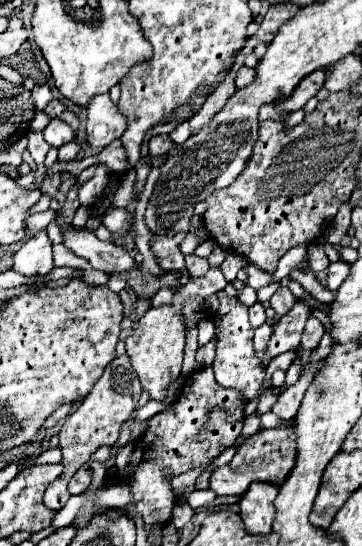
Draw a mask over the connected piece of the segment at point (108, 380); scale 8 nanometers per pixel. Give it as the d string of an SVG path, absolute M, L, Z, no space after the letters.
M126 354L114 358L106 368L104 374L100 376L100 380L94 384L94 388L90 390L90 394L82 400L82 404L66 416L66 422L62 424L60 432L58 432L58 446L62 448L62 464L64 464L64 472L58 480L50 483L44 492L44 502L50 510L60 510L68 498L68 480L72 478L72 474L90 460L92 452L96 452L100 446L104 444L116 444L118 434L120 434L120 424L132 414L132 410L138 404L138 398L142 394L140 388L140 380L132 370L130 358Z

